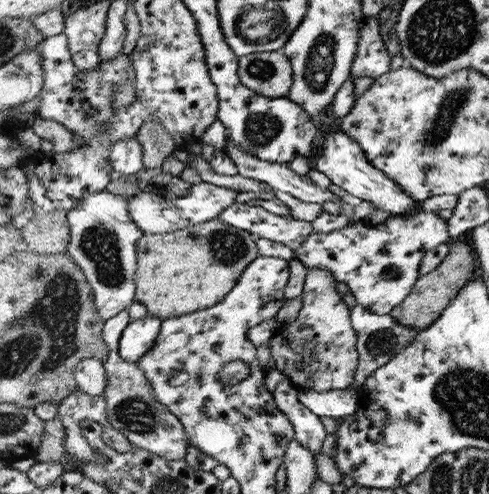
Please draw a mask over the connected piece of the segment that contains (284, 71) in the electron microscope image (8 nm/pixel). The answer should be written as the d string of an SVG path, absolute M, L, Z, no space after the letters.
M273 51L239 58L239 78L260 96L283 98L291 92L295 72L285 53Z

